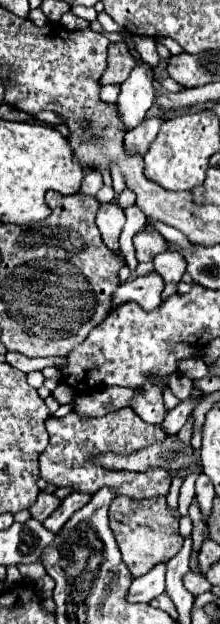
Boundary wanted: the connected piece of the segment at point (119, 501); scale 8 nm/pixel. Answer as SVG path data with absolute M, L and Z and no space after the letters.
M116 496L110 504L110 528L114 530L116 542L122 552L122 560L130 568L132 576L144 576L158 562L168 562L180 548L184 538L178 532L178 512L168 512L166 498L150 500L130 500L126 496Z

